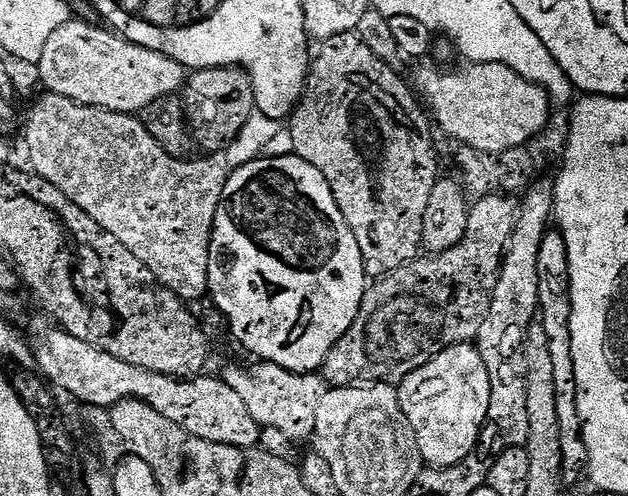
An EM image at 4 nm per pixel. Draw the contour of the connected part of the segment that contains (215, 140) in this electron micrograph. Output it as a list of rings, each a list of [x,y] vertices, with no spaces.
[[[240,66],[227,68],[199,68],[186,79],[183,89],[185,114],[191,129],[192,139],[205,154],[221,154],[230,142],[243,130],[247,118],[257,106],[253,93],[253,80]]]

